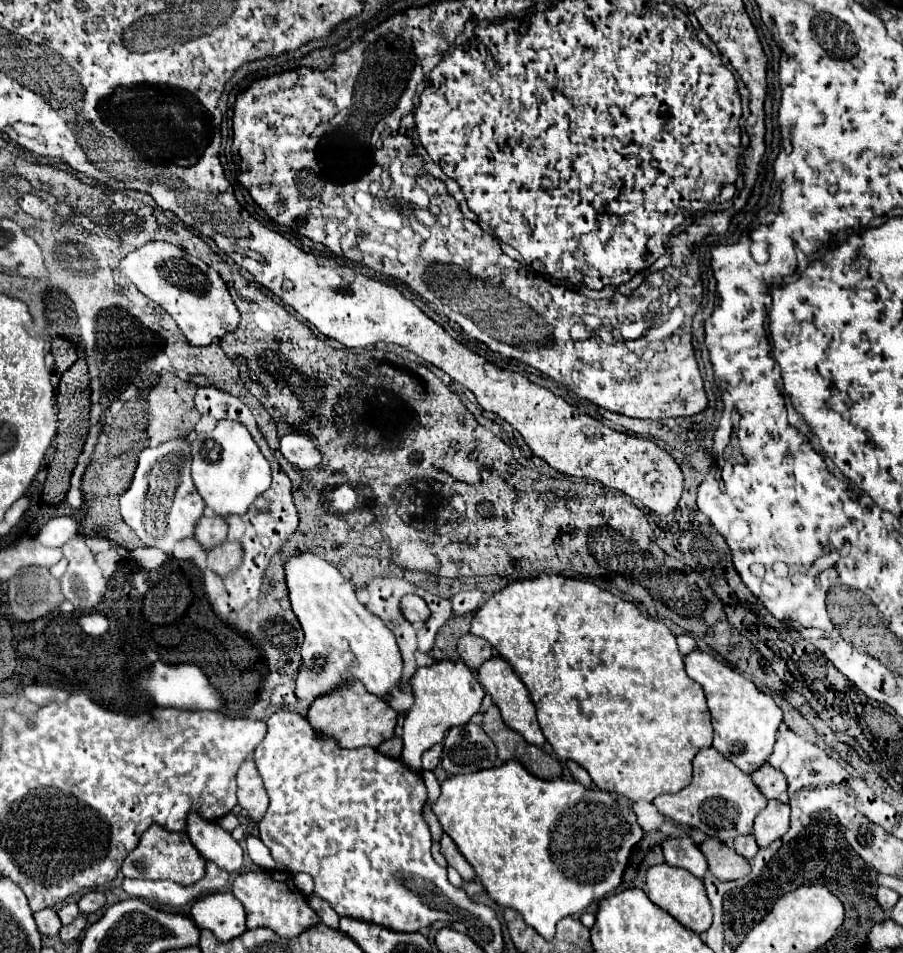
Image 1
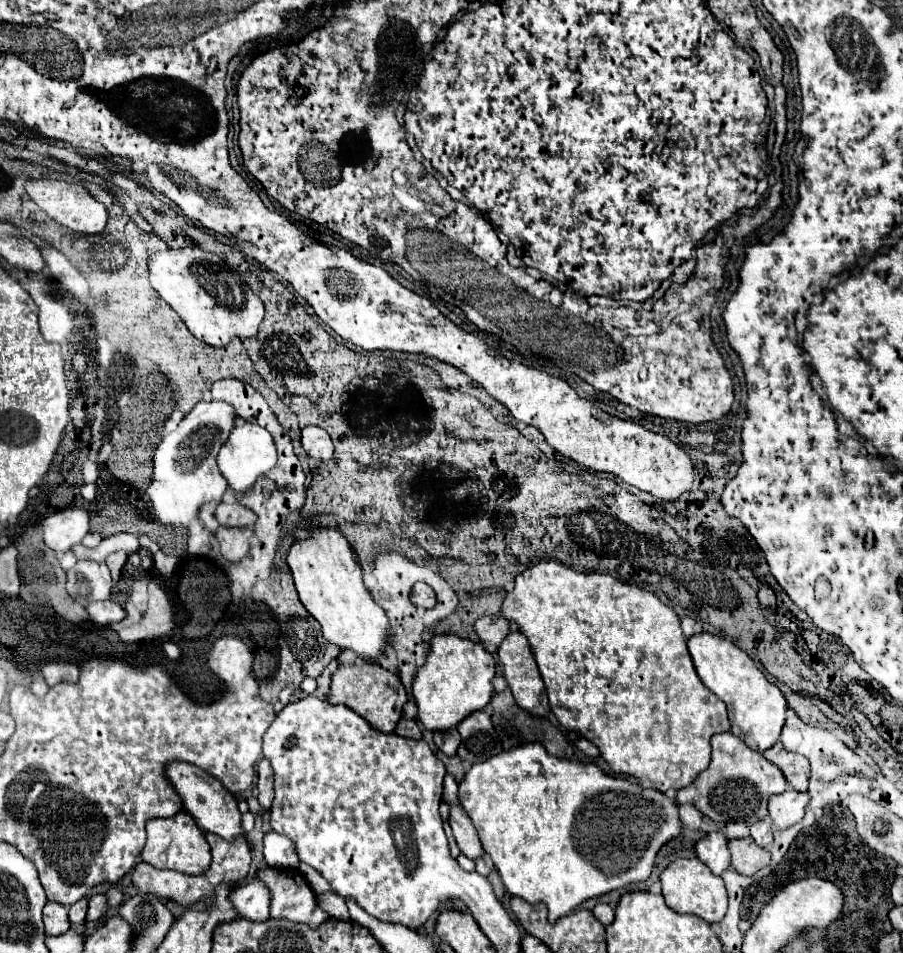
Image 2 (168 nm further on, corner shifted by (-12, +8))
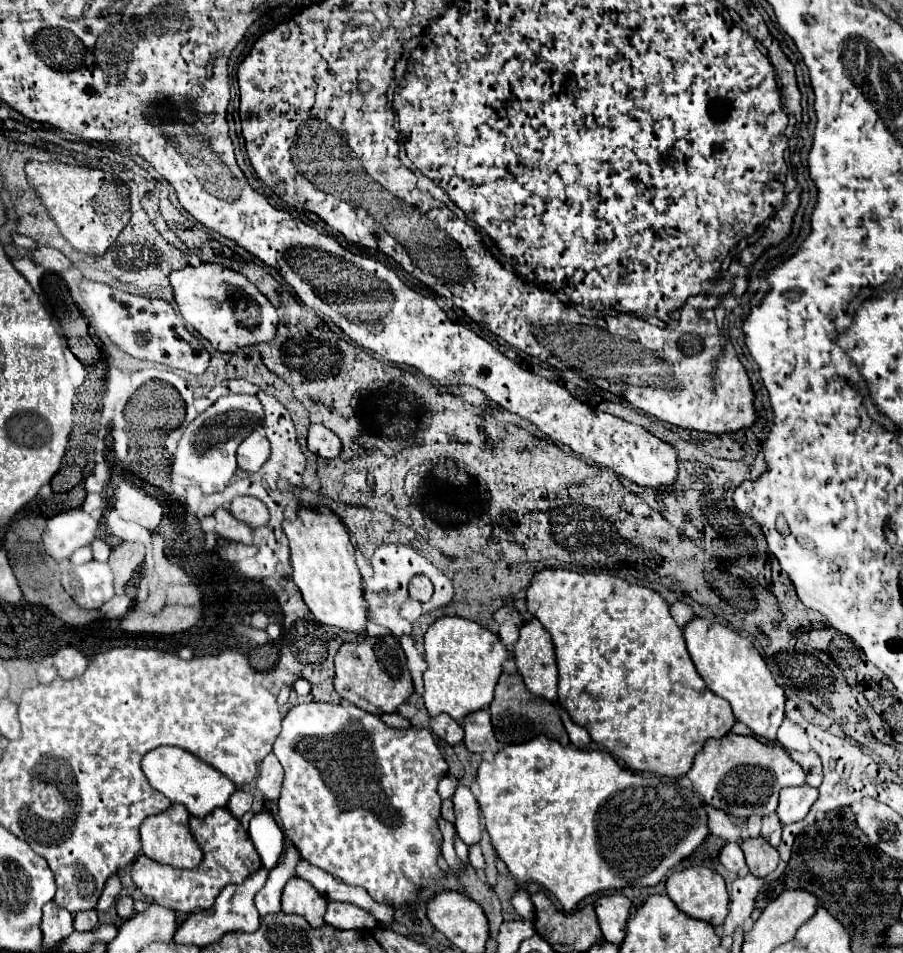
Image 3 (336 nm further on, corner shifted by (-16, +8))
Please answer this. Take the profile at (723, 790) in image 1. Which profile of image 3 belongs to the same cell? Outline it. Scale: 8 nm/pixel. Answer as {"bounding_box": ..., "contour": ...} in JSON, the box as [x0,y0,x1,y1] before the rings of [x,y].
{"bounding_box":[688,733,804,819],"contour":[[[728,733],[704,743],[704,749],[696,755],[694,765],[688,771],[688,779],[706,805],[712,805],[732,817],[746,819],[750,815],[772,815],[778,807],[780,789],[802,785],[804,771],[800,765],[792,763],[784,749],[772,747],[772,743],[760,741],[752,735]]]}

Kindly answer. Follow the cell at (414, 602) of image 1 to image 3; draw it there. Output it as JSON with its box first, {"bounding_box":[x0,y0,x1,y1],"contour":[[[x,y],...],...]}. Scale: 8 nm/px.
{"bounding_box":[410,575,434,601],"contour":[[[418,575],[416,579],[412,579],[410,583],[410,597],[416,599],[416,601],[430,601],[434,593],[434,587],[430,583],[430,579],[424,579],[424,575]]]}

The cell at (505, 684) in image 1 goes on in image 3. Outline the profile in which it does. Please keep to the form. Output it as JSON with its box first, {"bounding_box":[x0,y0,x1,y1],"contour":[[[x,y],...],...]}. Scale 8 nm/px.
{"bounding_box":[514,619,558,703],"contour":[[[538,619],[522,625],[520,637],[514,645],[514,661],[526,689],[552,703],[558,701],[558,669],[554,645]]]}

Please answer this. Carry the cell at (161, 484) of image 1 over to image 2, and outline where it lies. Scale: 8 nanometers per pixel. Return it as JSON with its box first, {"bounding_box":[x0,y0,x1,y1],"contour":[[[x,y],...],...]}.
{"bounding_box":[146,401,236,527],"contour":[[[200,401],[156,447],[154,477],[146,495],[150,495],[152,515],[158,521],[164,525],[188,527],[204,503],[222,501],[228,483],[216,467],[216,455],[232,431],[234,419],[236,411],[232,411],[232,405],[220,401]]]}

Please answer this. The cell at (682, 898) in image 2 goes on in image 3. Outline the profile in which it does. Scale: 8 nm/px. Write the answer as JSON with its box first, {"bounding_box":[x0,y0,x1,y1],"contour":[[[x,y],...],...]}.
{"bounding_box":[666,865,728,927],"contour":[[[692,865],[692,867],[686,867],[686,869],[678,871],[678,873],[672,873],[666,879],[666,893],[676,903],[676,907],[680,911],[684,911],[690,917],[708,921],[714,927],[722,925],[726,915],[728,915],[726,883],[724,883],[722,875],[716,873],[714,869],[708,869],[708,867],[702,867],[702,865]]]}

